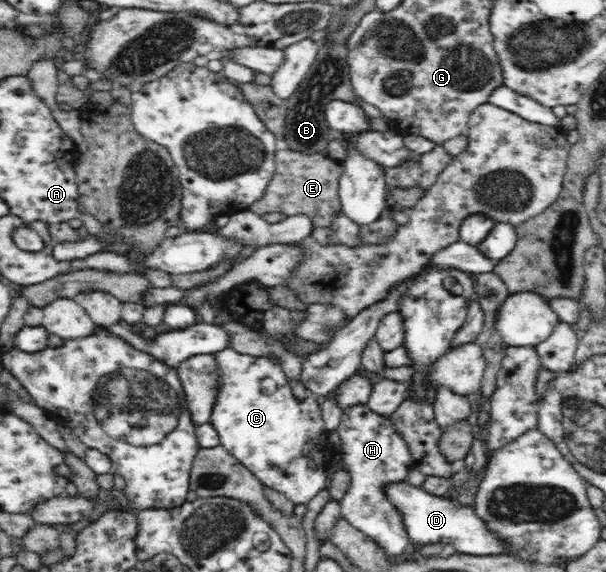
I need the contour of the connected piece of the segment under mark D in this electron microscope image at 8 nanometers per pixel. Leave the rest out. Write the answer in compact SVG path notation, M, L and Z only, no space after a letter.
M406 481L388 483L385 494L389 502L401 512L412 548L429 543L442 543L454 545L459 553L474 556L505 553L501 541L495 539L495 535L485 527L483 520L477 517L471 507L456 505L454 500L431 495L423 488L415 487Z

